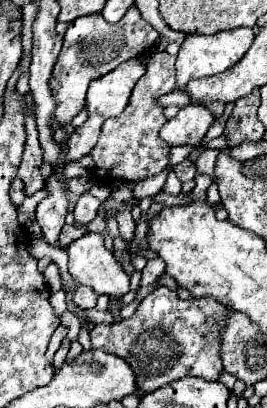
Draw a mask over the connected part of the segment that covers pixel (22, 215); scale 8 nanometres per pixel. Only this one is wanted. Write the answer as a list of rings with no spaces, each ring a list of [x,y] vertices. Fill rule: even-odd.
[[[41,189],[41,191],[25,197],[25,201],[17,207],[17,213],[19,213],[17,219],[19,219],[21,225],[31,225],[31,223],[35,221],[35,207],[37,207],[37,203],[39,203],[43,197],[45,197],[45,191]]]

